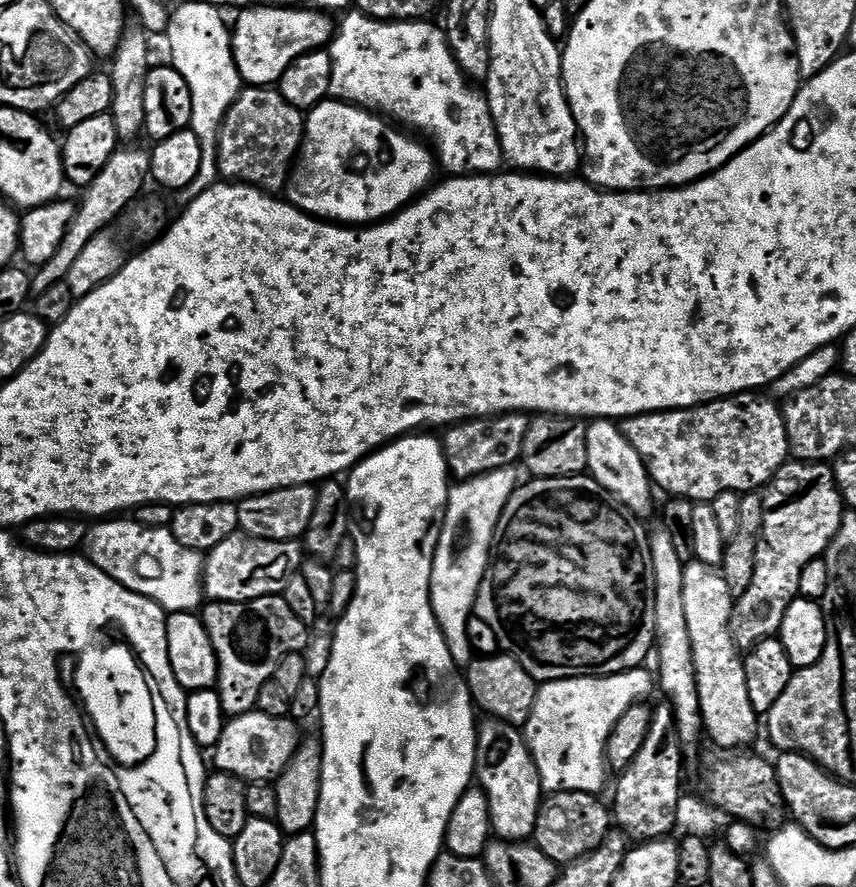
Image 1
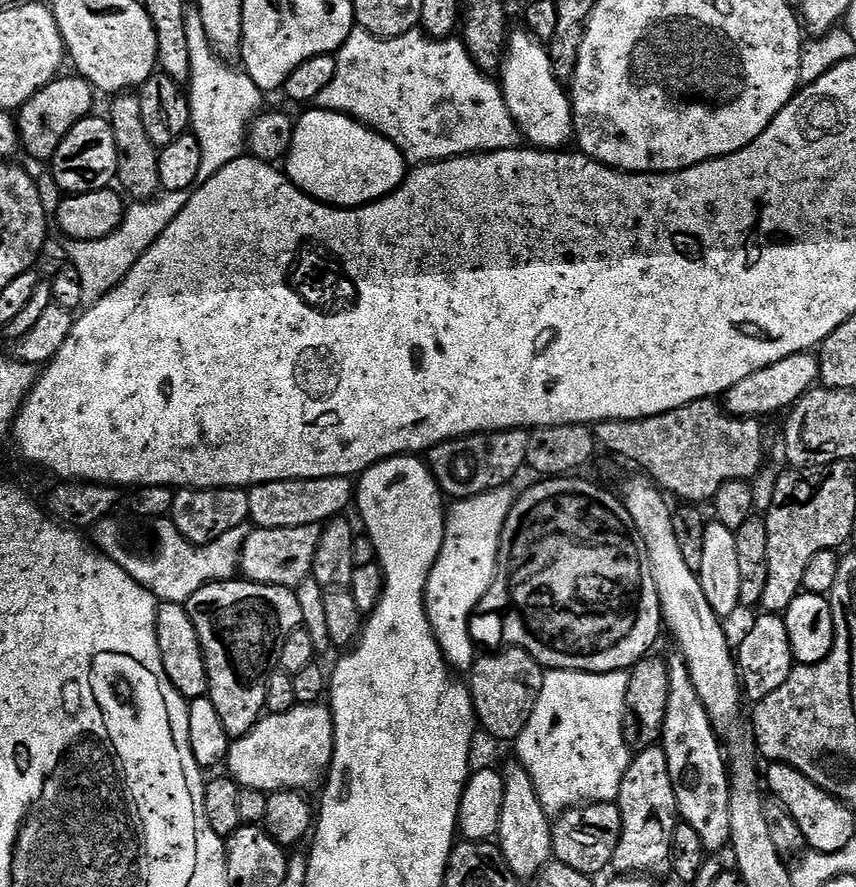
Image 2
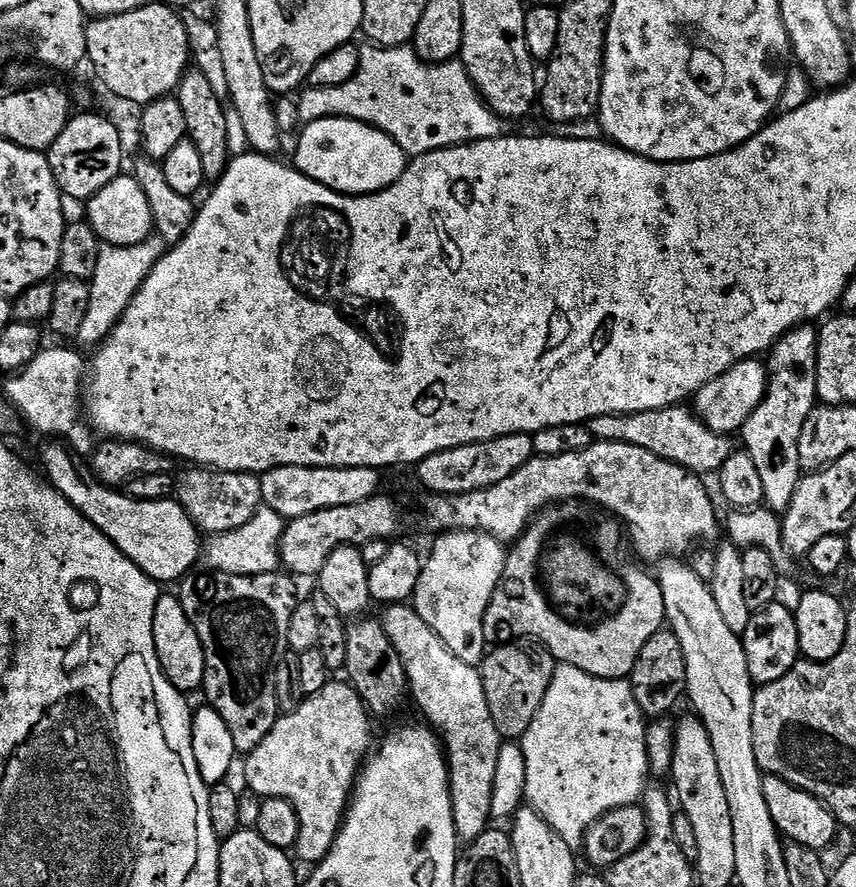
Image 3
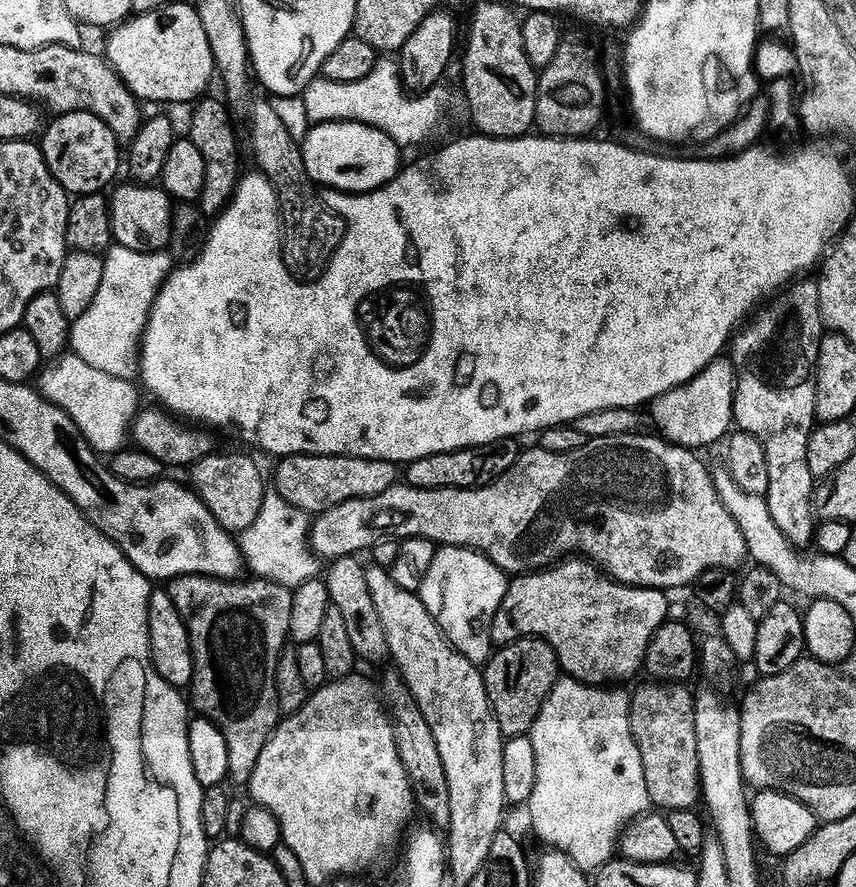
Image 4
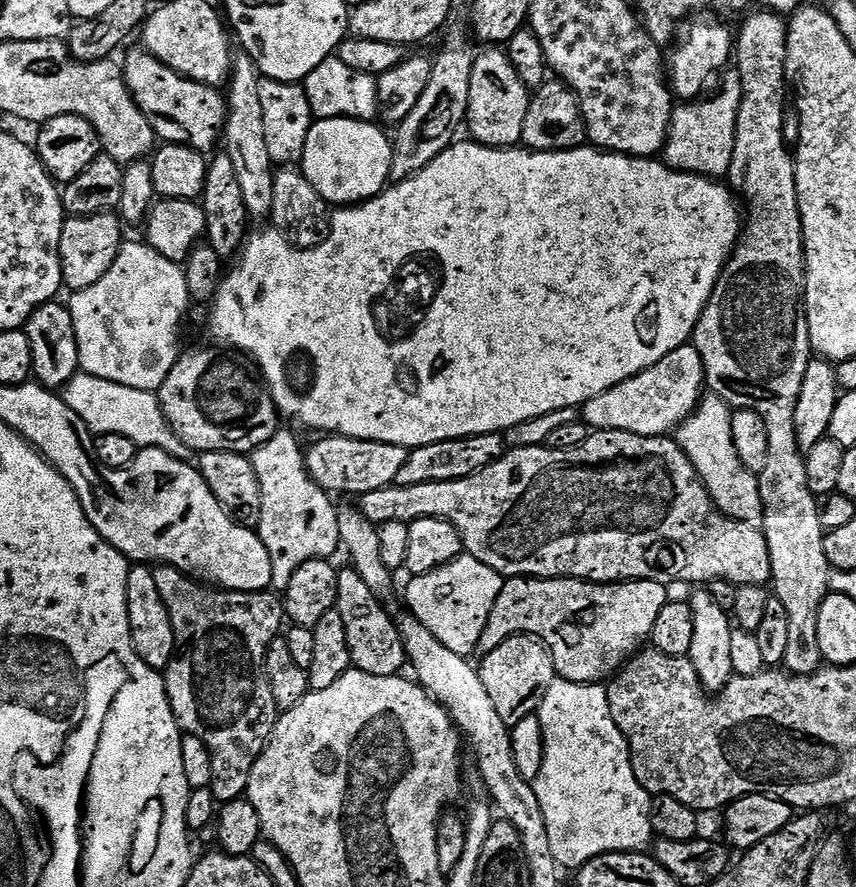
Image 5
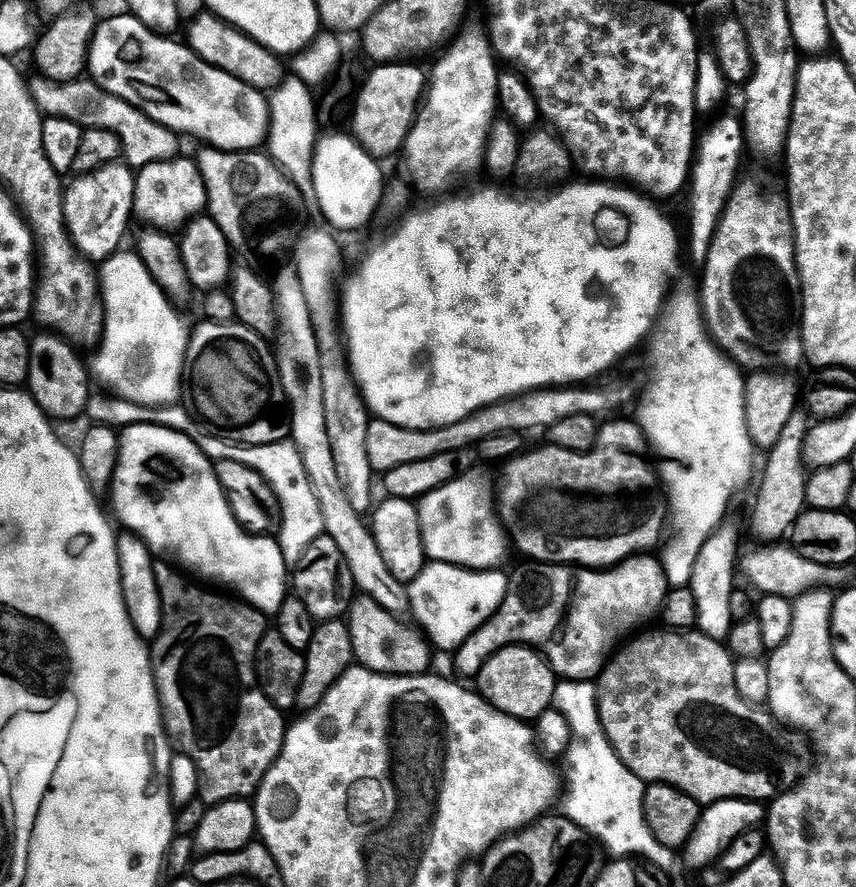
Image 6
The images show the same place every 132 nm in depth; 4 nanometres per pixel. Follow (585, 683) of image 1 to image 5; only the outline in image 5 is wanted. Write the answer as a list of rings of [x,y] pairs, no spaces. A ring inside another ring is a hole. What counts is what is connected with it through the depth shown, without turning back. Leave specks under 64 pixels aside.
[[[557,679],[546,690],[538,709],[544,757],[534,781],[538,806],[546,822],[546,838],[550,838],[550,854],[565,870],[579,870],[594,858],[608,852],[639,852],[653,843],[652,800],[634,774],[632,752],[622,730],[610,714],[608,690],[603,683],[575,684]]]

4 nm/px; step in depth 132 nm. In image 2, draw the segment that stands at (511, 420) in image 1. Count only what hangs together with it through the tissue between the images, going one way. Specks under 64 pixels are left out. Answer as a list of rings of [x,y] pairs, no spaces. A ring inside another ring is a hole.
[[[511,428],[505,432],[475,432],[473,436],[459,436],[435,444],[426,453],[426,463],[445,497],[453,501],[465,500],[486,494],[503,484],[512,484],[515,476],[525,471],[528,438],[529,433],[522,428]]]

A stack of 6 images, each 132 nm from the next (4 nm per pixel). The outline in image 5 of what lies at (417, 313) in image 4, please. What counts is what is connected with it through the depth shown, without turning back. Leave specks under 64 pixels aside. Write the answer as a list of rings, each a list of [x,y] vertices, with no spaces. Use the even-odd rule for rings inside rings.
[[[412,252],[412,256],[404,256],[400,260],[400,268],[388,276],[388,284],[368,300],[368,316],[372,316],[372,328],[376,328],[376,336],[392,348],[392,344],[408,344],[424,324],[428,324],[428,316],[432,316],[432,308],[436,308],[436,300],[440,300],[440,292],[444,292],[444,260],[440,256],[432,256],[432,252]]]

